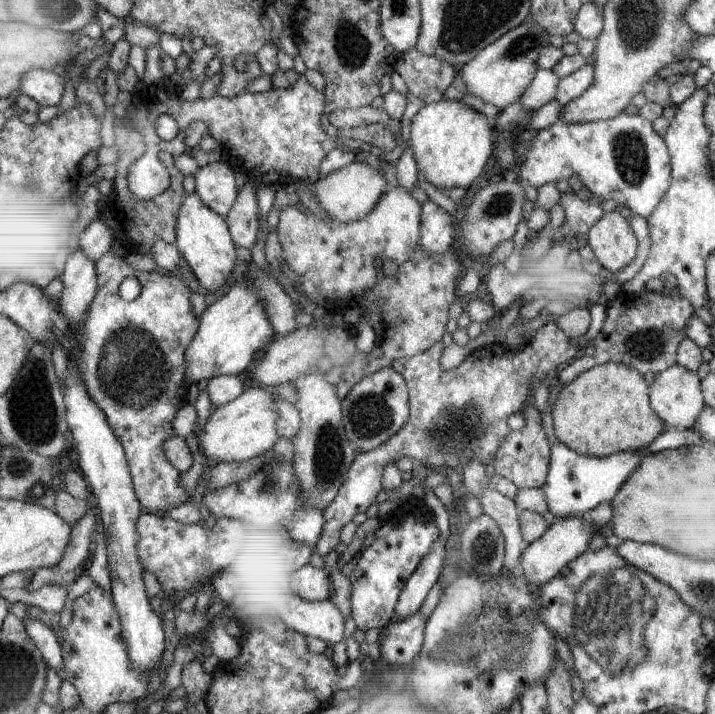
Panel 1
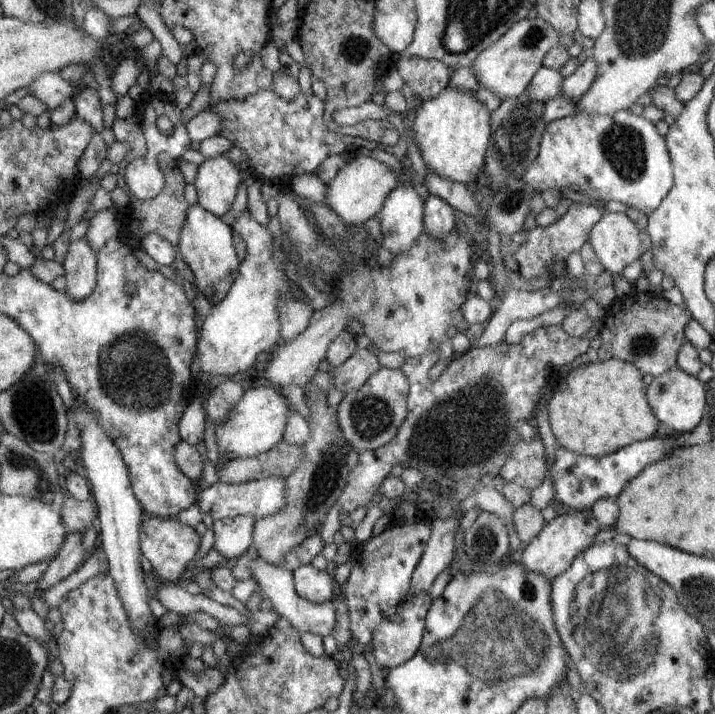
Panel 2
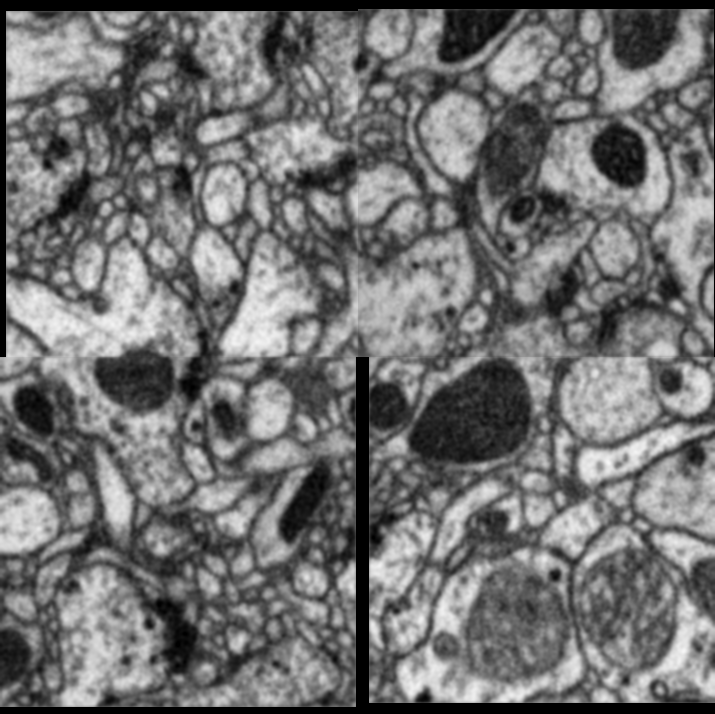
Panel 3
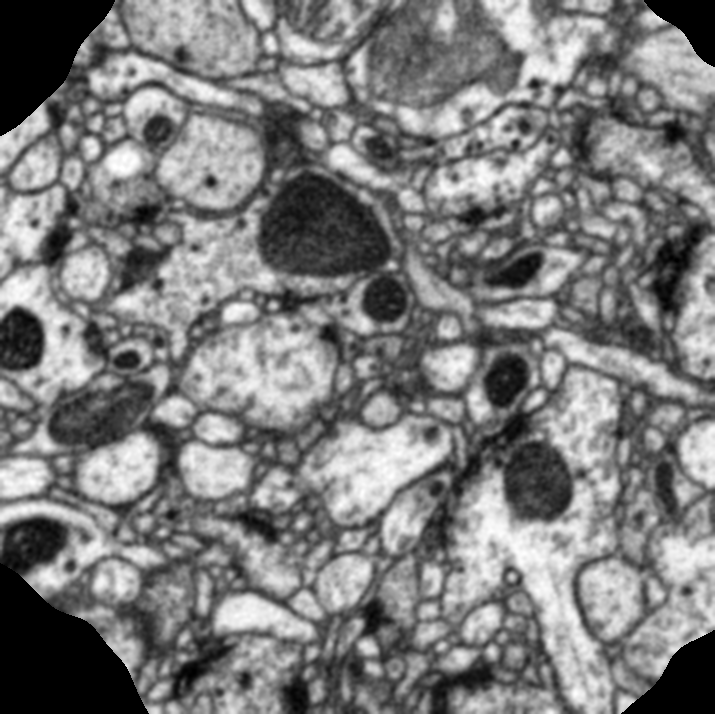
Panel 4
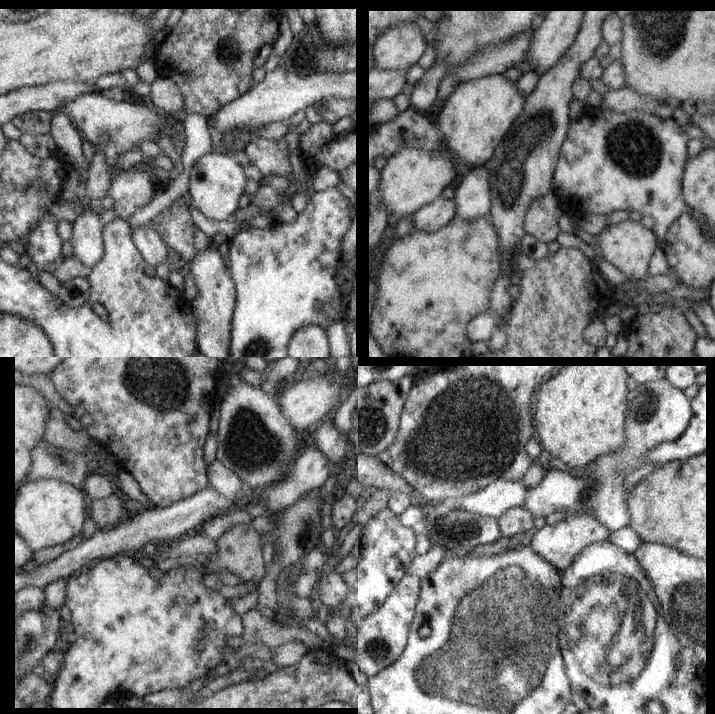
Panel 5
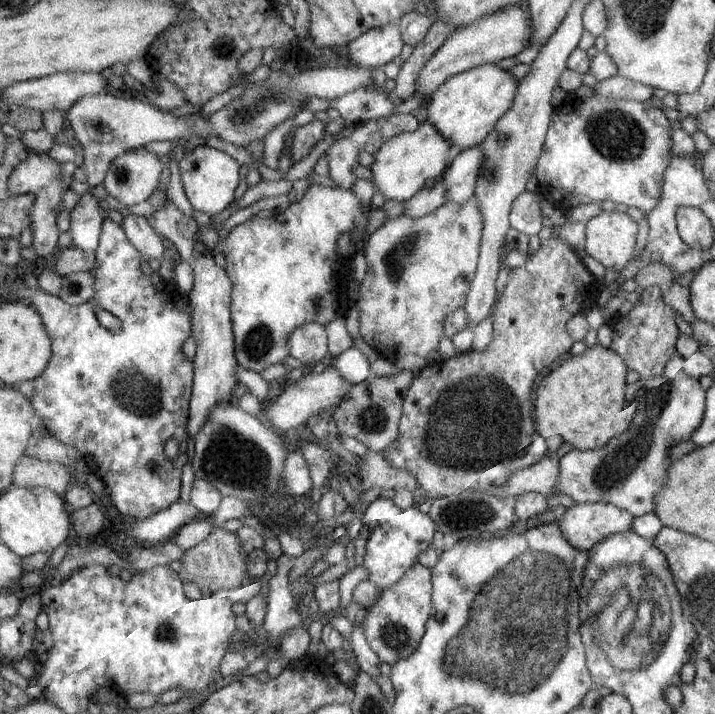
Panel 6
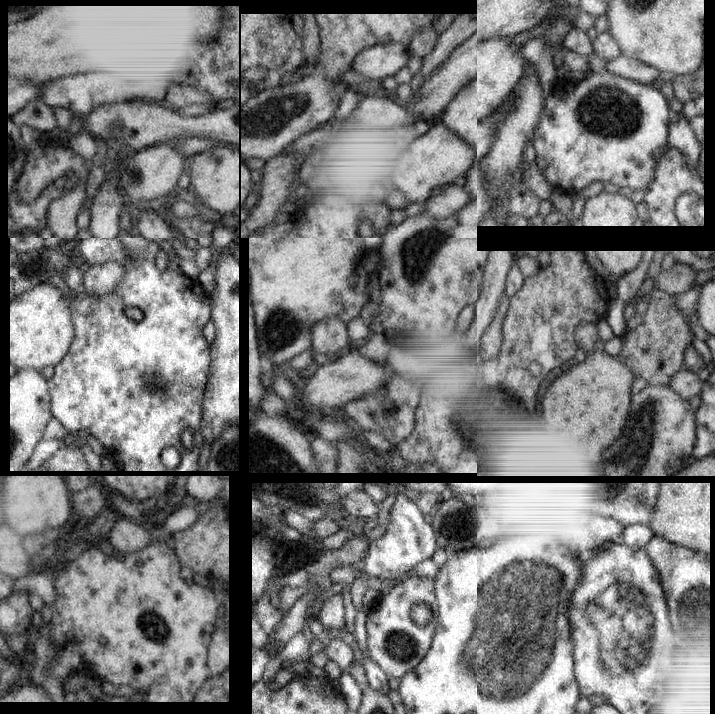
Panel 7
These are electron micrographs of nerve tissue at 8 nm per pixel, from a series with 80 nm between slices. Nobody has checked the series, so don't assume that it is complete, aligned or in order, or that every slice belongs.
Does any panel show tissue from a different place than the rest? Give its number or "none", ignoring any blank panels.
none

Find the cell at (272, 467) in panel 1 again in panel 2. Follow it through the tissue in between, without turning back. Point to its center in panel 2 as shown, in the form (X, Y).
(258, 499)

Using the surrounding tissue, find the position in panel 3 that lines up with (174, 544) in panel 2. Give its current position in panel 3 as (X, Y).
(172, 537)

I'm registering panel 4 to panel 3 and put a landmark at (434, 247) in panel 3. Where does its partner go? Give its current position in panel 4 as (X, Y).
(220, 393)

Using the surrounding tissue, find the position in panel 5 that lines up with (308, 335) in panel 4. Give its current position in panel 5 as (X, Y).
(420, 352)

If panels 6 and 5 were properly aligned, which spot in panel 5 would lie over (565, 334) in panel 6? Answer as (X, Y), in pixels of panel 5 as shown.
(584, 341)

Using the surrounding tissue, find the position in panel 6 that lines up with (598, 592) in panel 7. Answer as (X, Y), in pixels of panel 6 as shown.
(611, 581)

